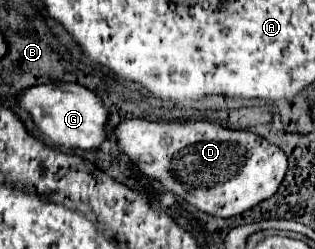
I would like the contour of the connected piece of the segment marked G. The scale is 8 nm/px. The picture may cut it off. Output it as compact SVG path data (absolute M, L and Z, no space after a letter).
M48 83L30 87L20 93L20 109L28 111L34 117L36 127L54 147L98 149L106 141L110 109L102 103L102 99L94 91L78 83Z

